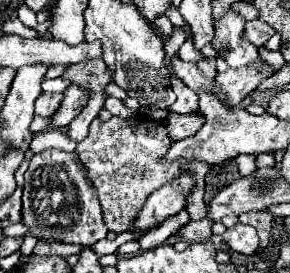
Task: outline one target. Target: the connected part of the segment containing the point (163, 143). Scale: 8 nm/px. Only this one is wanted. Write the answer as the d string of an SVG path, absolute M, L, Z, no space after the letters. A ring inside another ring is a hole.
M112 117L110 121L94 119L88 131L88 137L76 145L76 153L80 161L84 163L90 181L98 189L104 225L108 231L122 233L132 229L136 215L144 207L144 201L148 195L160 185L166 185L176 177L176 173L182 173L182 169L192 169L196 173L196 179L200 185L196 185L192 197L186 201L186 209L192 219L200 219L206 213L204 203L204 177L208 173L208 165L200 165L200 161L188 161L188 165L168 165L162 161L164 153L168 151L168 145L172 139L168 137L166 125L160 121L152 121L148 117L132 117L132 119L118 119Z

